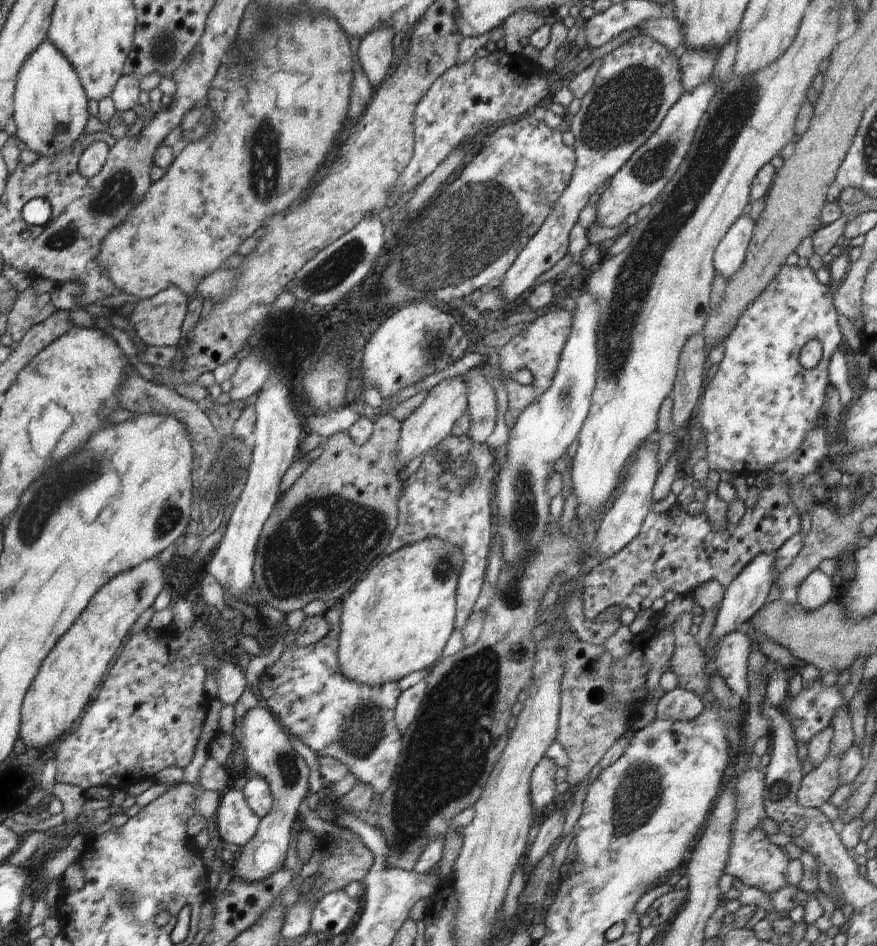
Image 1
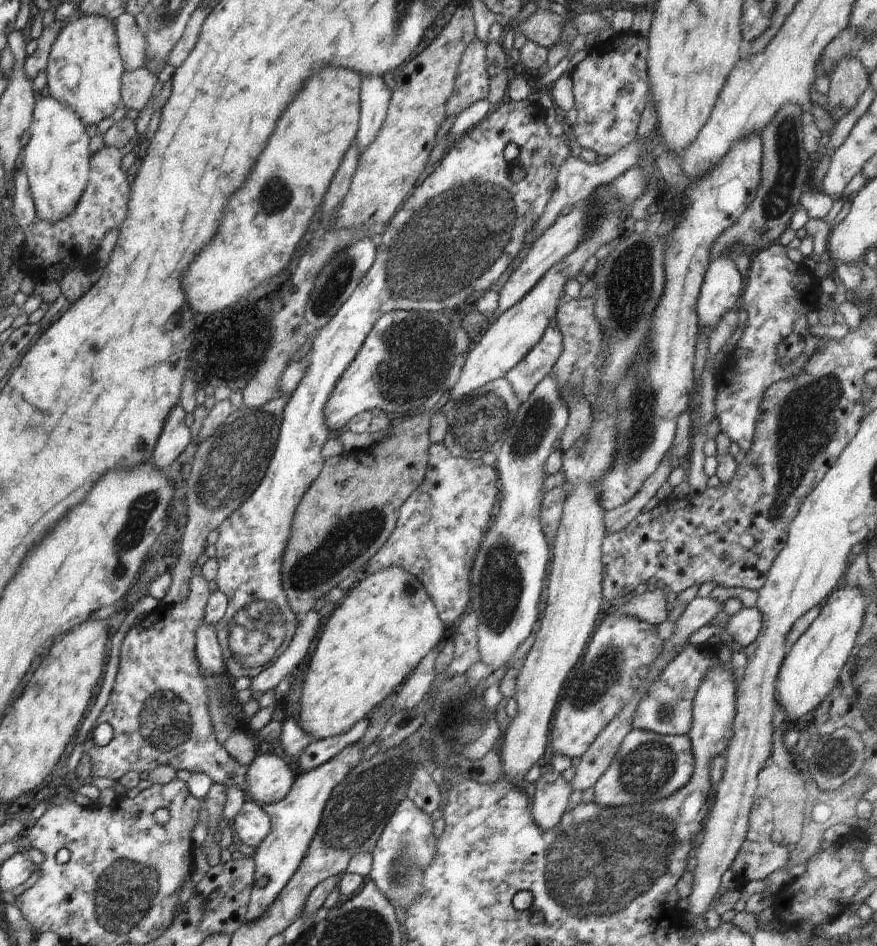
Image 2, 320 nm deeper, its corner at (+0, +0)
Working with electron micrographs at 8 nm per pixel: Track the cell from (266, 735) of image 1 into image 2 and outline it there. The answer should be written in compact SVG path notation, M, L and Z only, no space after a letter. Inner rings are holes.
M443 639L420 660L420 664L409 674L402 690L396 696L395 712L414 708L420 702L420 699L429 692L436 678L435 659L439 650L443 647L442 643Z

